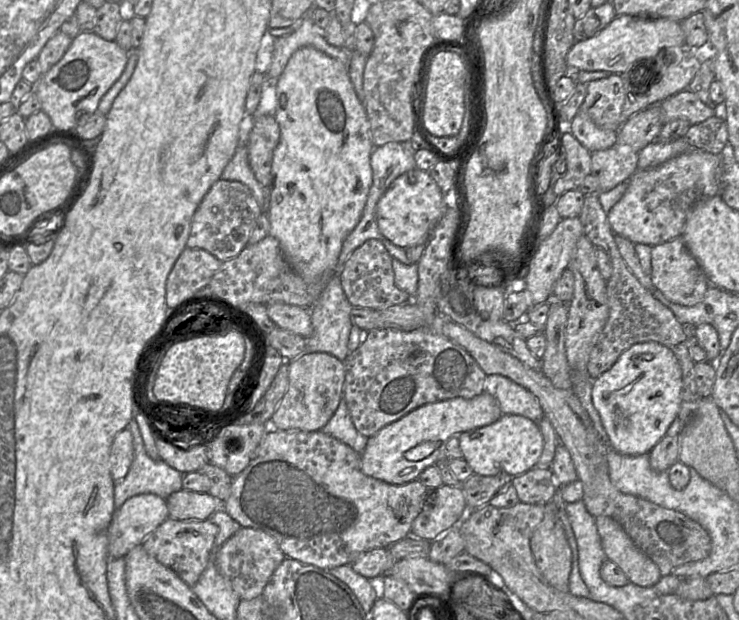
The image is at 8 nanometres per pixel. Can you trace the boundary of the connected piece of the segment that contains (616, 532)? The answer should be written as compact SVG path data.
M598 516L595 522L607 559L617 564L631 583L651 587L662 578L657 564L634 544L616 520Z

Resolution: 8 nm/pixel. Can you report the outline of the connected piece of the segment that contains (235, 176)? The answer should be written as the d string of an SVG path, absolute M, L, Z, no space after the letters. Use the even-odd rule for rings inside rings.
M239 145L234 156L224 168L221 178L244 183L252 192L260 207L263 205L263 185L256 179L248 158L246 145Z

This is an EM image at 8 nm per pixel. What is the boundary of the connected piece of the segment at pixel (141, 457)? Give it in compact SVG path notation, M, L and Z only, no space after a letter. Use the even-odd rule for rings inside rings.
M134 419L130 421L128 429L133 435L134 460L125 478L114 485L114 509L139 494L155 494L166 500L172 493L182 489L184 474L161 459L149 457Z

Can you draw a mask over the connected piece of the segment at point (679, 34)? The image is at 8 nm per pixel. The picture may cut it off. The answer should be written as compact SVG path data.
M617 15L603 30L586 40L575 41L566 56L571 71L608 71L622 74L647 62L653 68L657 54L667 47L687 46L680 22L668 18Z

